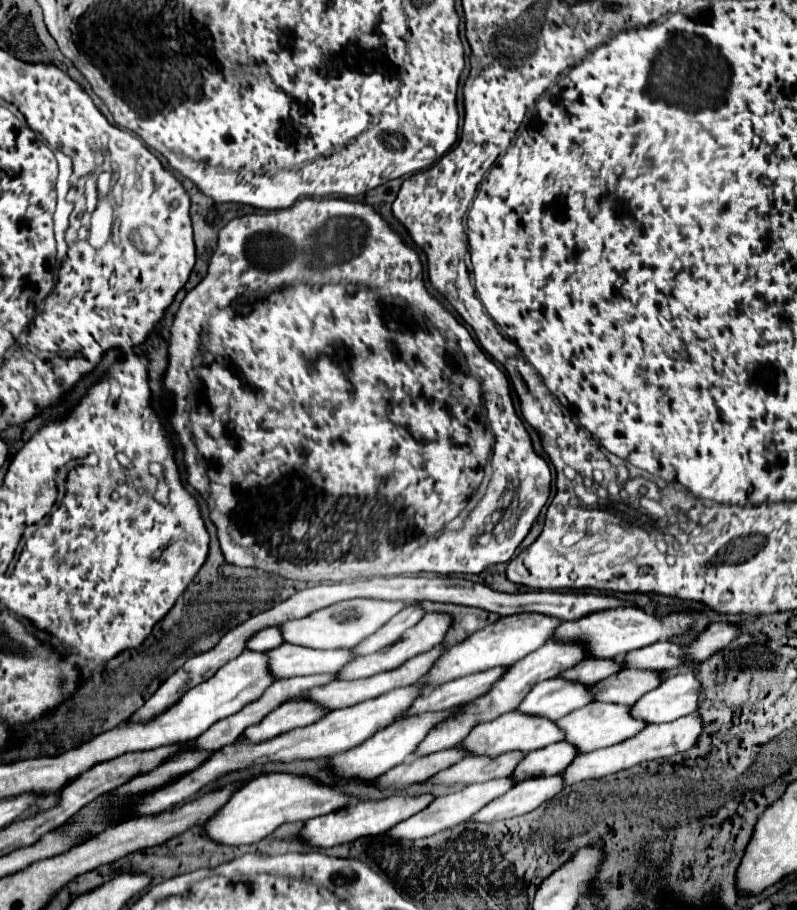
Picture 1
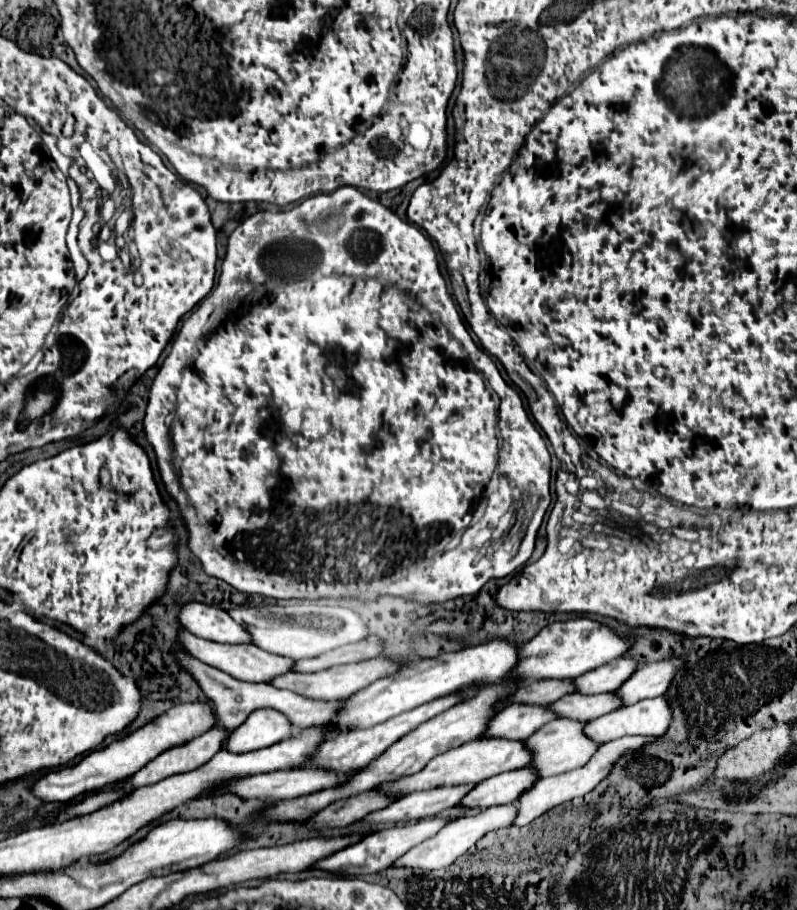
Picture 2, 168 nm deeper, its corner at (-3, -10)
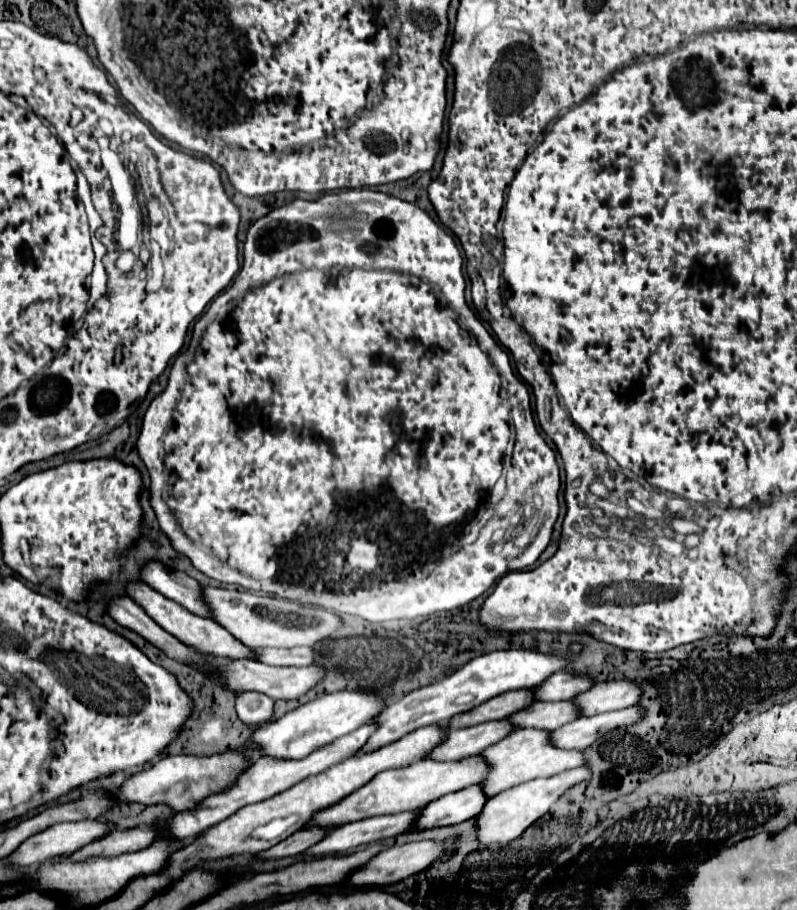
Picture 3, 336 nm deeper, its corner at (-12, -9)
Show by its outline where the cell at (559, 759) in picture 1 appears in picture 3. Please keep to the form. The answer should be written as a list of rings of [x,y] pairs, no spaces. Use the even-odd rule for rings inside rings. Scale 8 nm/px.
[[[481,784],[463,788],[459,792],[447,794],[423,808],[419,822],[413,826],[417,830],[427,830],[435,826],[451,826],[481,814],[489,796],[483,792]]]

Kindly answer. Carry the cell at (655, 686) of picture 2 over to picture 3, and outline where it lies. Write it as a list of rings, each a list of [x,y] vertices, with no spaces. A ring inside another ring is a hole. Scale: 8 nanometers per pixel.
[[[611,680],[601,682],[587,690],[587,694],[575,696],[581,712],[585,716],[595,716],[611,710],[621,710],[639,704],[643,698],[643,688],[631,680]]]

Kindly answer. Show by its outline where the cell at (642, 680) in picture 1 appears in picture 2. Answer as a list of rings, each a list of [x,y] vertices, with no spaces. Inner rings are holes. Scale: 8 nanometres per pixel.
[[[600,693],[600,695],[564,695],[558,699],[558,703],[552,703],[554,711],[558,711],[560,719],[574,719],[580,723],[592,721],[596,717],[602,717],[610,711],[616,711],[622,707],[620,699],[612,693]]]

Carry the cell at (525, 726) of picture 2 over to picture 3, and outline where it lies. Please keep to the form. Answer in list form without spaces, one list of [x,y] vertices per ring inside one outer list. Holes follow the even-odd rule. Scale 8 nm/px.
[[[495,720],[495,722],[483,722],[477,726],[451,730],[451,738],[431,754],[431,758],[441,760],[459,760],[471,754],[479,754],[485,748],[493,746],[495,742],[501,742],[509,734],[513,734],[517,728],[509,720]]]

